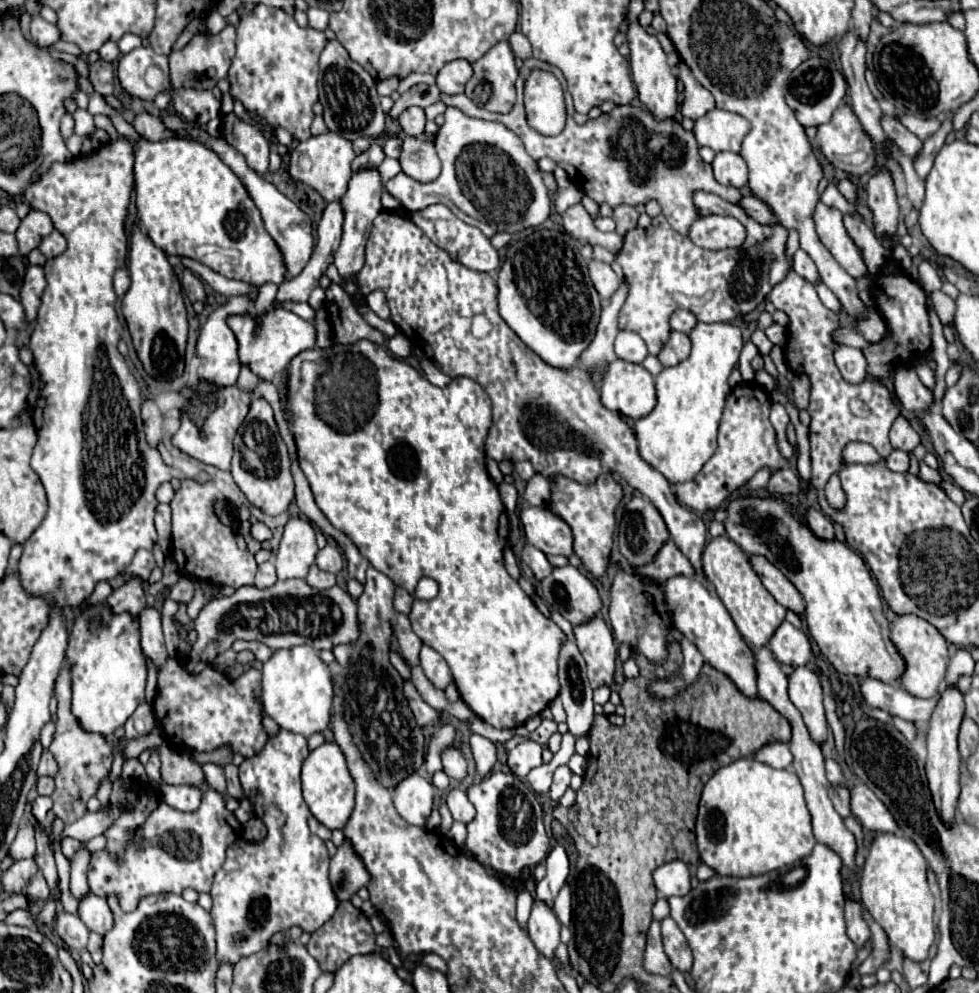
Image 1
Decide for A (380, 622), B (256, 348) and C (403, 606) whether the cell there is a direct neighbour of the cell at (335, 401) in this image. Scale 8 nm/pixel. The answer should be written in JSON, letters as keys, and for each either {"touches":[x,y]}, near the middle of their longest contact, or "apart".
{"A":{"touches":[384,574]},"B":{"touches":[296,355]},"C":{"touches":[403,588]}}

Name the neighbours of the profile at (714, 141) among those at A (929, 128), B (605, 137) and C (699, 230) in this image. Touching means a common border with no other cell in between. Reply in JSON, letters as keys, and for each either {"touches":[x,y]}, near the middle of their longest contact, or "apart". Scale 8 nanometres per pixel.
{"A":"apart","B":{"touches":[695,139]},"C":"apart"}

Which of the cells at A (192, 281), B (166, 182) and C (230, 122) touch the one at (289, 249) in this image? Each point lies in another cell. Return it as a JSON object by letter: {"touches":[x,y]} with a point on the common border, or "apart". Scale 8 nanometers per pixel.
{"A":"apart","B":{"touches":[250,197]},"C":{"touches":[242,155]}}

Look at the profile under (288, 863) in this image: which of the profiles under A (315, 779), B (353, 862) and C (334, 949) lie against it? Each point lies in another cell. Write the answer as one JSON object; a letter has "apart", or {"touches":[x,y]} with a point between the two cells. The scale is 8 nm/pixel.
{"A":{"touches":[301,785]},"B":{"touches":[330,881]},"C":{"touches":[327,919]}}

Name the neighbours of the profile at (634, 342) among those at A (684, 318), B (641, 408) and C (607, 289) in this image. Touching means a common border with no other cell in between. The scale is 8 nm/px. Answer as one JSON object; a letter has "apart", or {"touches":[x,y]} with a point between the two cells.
{"A":"apart","B":{"touches":[629,361]},"C":"apart"}

